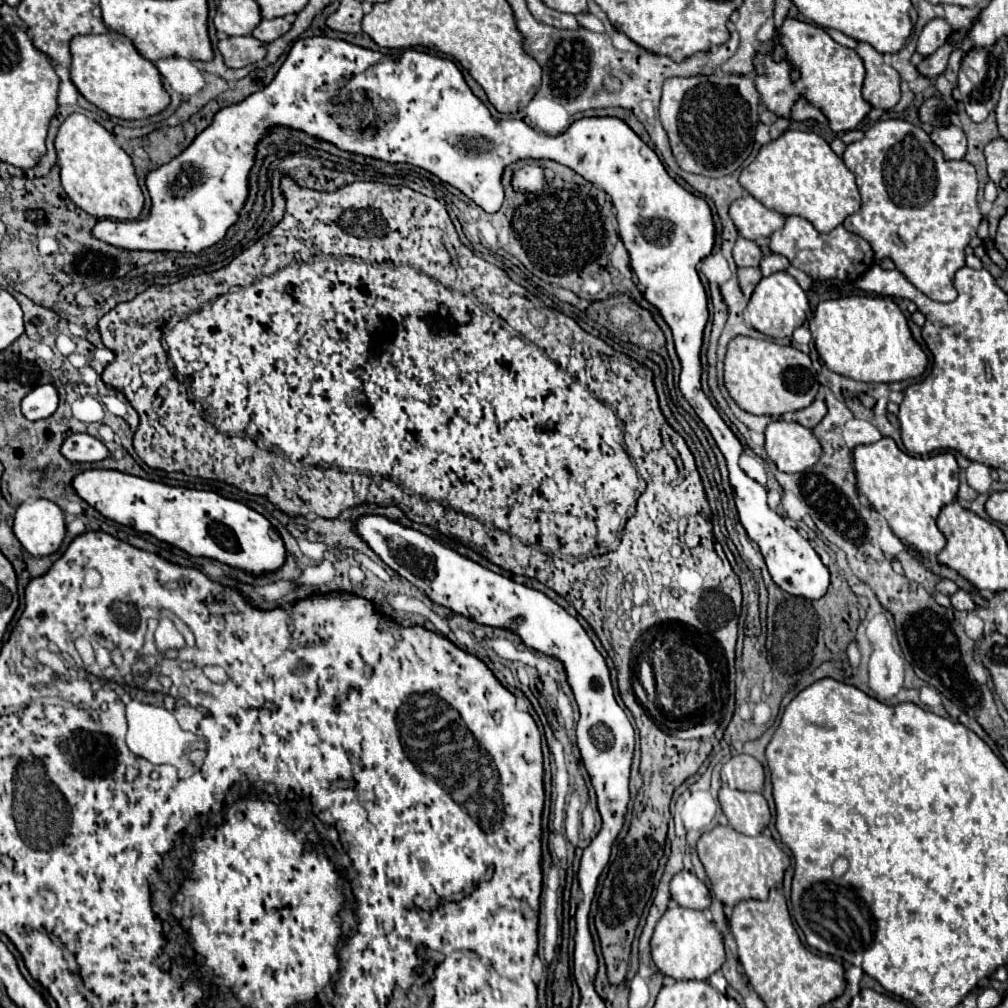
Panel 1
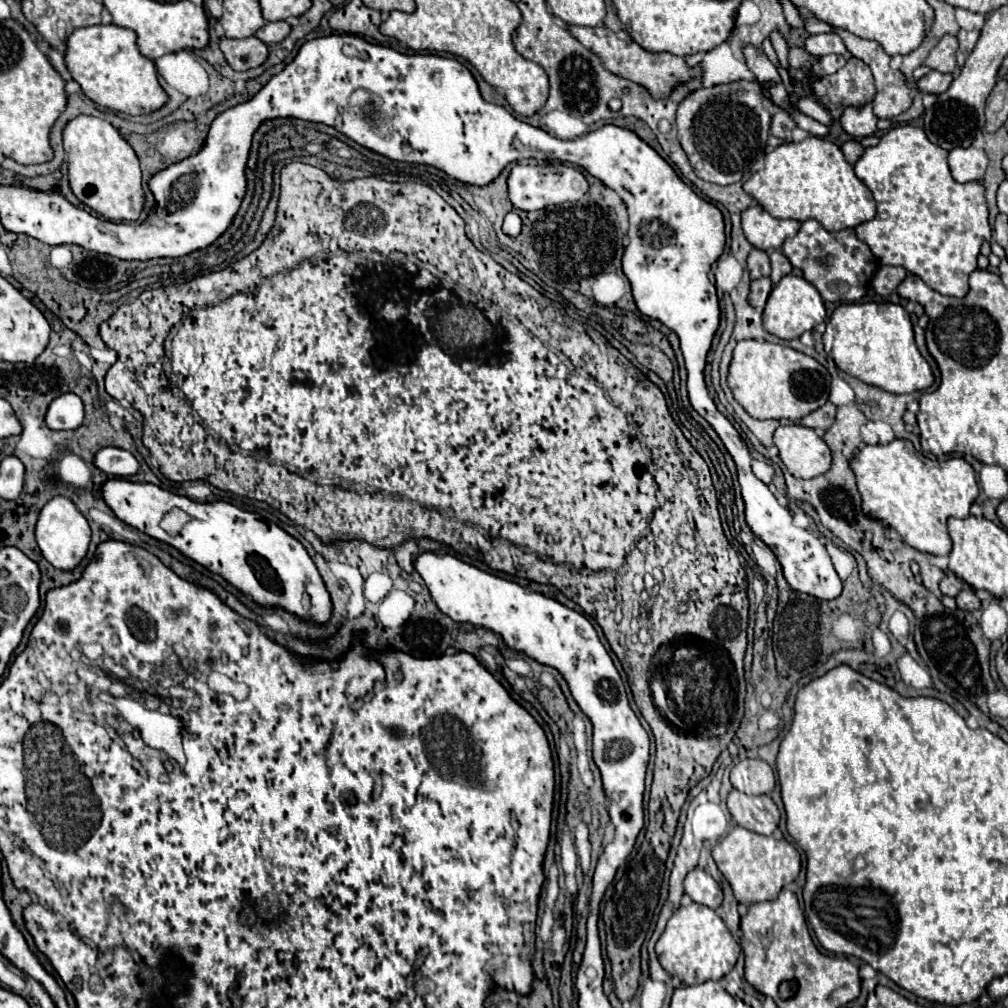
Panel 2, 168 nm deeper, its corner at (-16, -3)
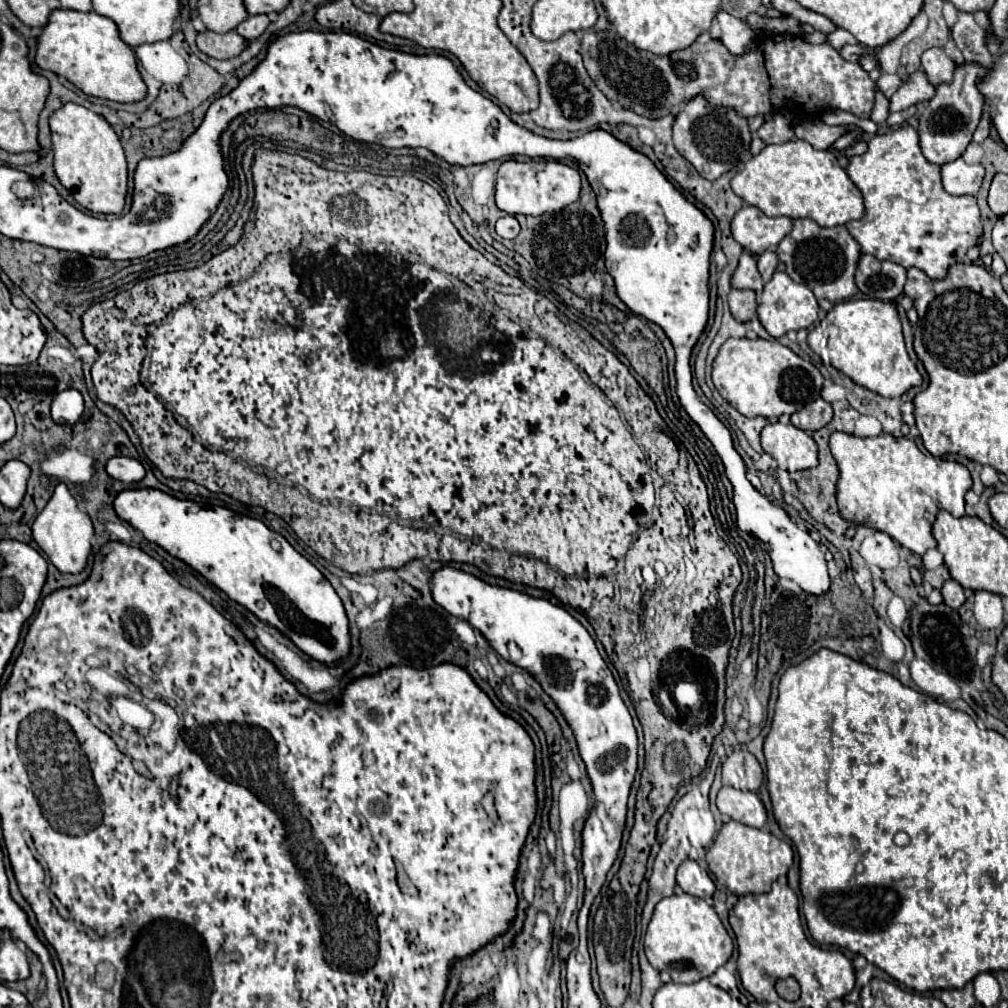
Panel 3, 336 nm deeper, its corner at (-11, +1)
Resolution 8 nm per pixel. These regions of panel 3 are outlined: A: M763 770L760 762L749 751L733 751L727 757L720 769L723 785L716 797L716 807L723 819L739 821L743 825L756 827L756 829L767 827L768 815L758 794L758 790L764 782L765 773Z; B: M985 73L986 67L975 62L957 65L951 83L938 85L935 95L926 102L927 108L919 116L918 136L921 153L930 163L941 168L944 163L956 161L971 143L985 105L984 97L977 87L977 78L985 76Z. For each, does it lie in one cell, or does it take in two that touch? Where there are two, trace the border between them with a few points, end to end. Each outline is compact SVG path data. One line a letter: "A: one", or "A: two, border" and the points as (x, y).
A: two, border (723, 785), (726, 784), (741, 790), (757, 792)
B: one

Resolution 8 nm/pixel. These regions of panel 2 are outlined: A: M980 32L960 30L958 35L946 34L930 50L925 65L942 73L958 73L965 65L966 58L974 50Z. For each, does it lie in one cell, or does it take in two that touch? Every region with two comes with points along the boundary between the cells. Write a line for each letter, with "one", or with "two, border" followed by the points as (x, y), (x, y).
A: two, border (956, 36), (958, 42), (956, 66), (958, 68)

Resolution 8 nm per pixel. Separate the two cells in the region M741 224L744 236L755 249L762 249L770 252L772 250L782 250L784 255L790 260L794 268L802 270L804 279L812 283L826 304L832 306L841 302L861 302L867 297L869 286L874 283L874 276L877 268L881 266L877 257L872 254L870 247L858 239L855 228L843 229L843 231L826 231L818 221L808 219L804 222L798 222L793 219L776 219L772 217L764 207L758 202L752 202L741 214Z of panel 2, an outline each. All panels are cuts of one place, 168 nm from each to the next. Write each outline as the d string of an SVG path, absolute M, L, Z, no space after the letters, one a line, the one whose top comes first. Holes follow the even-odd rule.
M752 202L741 214L744 236L755 249L770 252L781 250L781 245L800 230L801 222L776 219L758 202Z
M808 219L801 222L800 230L796 235L789 237L781 245L781 250L784 255L790 260L790 264L794 268L802 270L804 279L812 283L816 290L820 292L820 296L826 304L832 306L841 302L861 302L867 297L867 290L869 286L874 283L874 276L877 268L881 266L877 257L872 254L870 247L858 239L855 233L855 228L843 229L843 231L830 232L826 231L824 227L818 221L814 219Z

